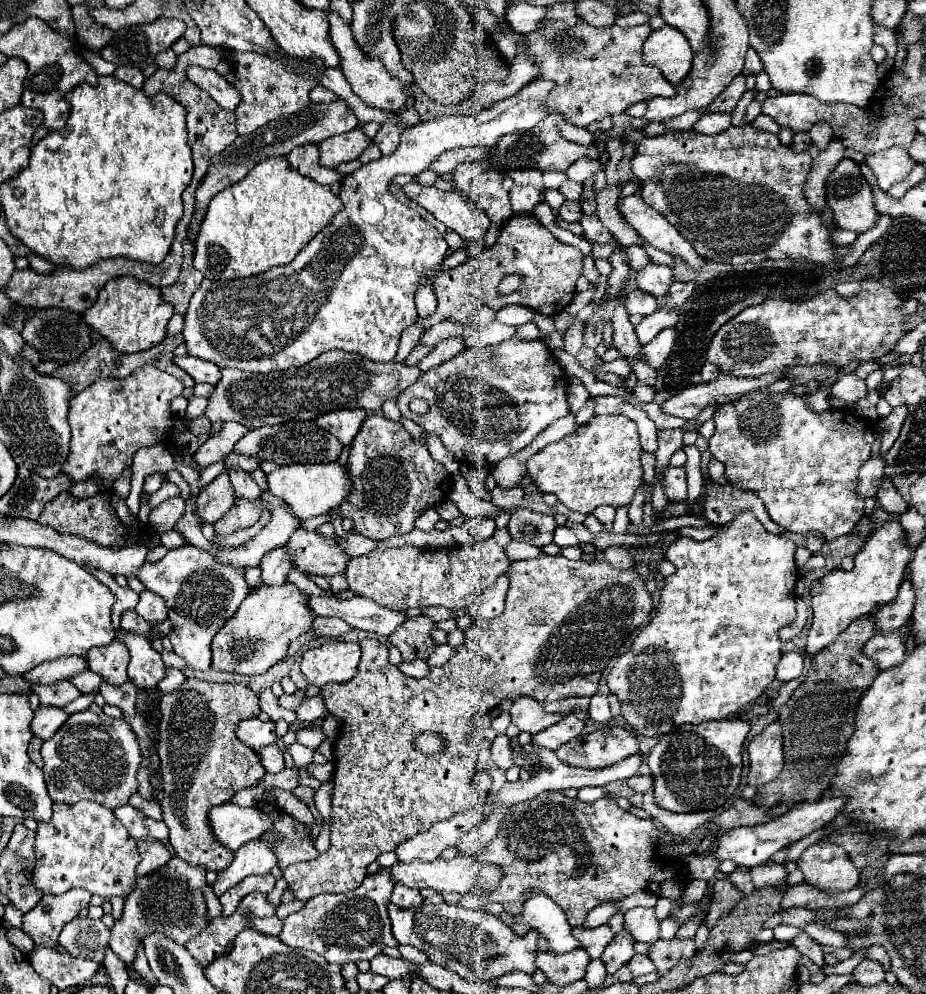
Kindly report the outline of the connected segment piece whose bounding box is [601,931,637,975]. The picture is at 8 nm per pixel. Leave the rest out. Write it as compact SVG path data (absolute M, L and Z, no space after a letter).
M623 931L621 937L615 937L603 951L601 961L605 963L605 971L607 975L615 975L623 965L627 965L631 961L631 957L635 955L633 945L637 941L631 941L631 937L627 937L627 931Z

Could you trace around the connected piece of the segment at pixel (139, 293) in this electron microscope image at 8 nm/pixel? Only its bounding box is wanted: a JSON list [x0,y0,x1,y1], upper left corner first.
[85,277,171,353]

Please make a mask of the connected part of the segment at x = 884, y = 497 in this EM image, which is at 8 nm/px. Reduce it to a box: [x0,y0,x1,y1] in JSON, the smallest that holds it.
[875,477,909,515]

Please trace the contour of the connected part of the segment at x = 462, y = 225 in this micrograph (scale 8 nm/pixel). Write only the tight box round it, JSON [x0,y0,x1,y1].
[403,181,489,241]

